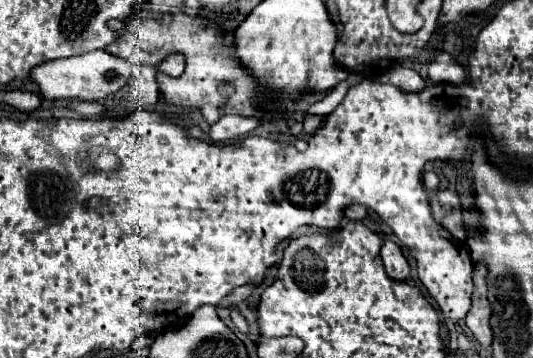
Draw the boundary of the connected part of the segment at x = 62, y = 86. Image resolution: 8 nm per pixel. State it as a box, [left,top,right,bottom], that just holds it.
[32,50,132,102]

